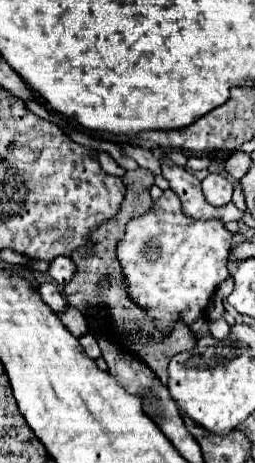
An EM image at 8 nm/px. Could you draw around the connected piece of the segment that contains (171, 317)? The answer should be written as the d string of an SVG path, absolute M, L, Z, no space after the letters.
M172 189L164 191L162 197L156 199L144 215L132 217L126 223L126 231L116 247L116 257L124 273L124 283L132 301L138 303L148 313L148 317L154 321L154 327L164 337L174 329L178 319L190 327L192 321L196 321L196 317L204 317L206 307L212 295L216 293L218 285L226 277L230 277L226 259L228 259L228 251L232 249L232 237L234 235L226 231L222 221L196 221L186 217L182 211L180 197L176 197Z

